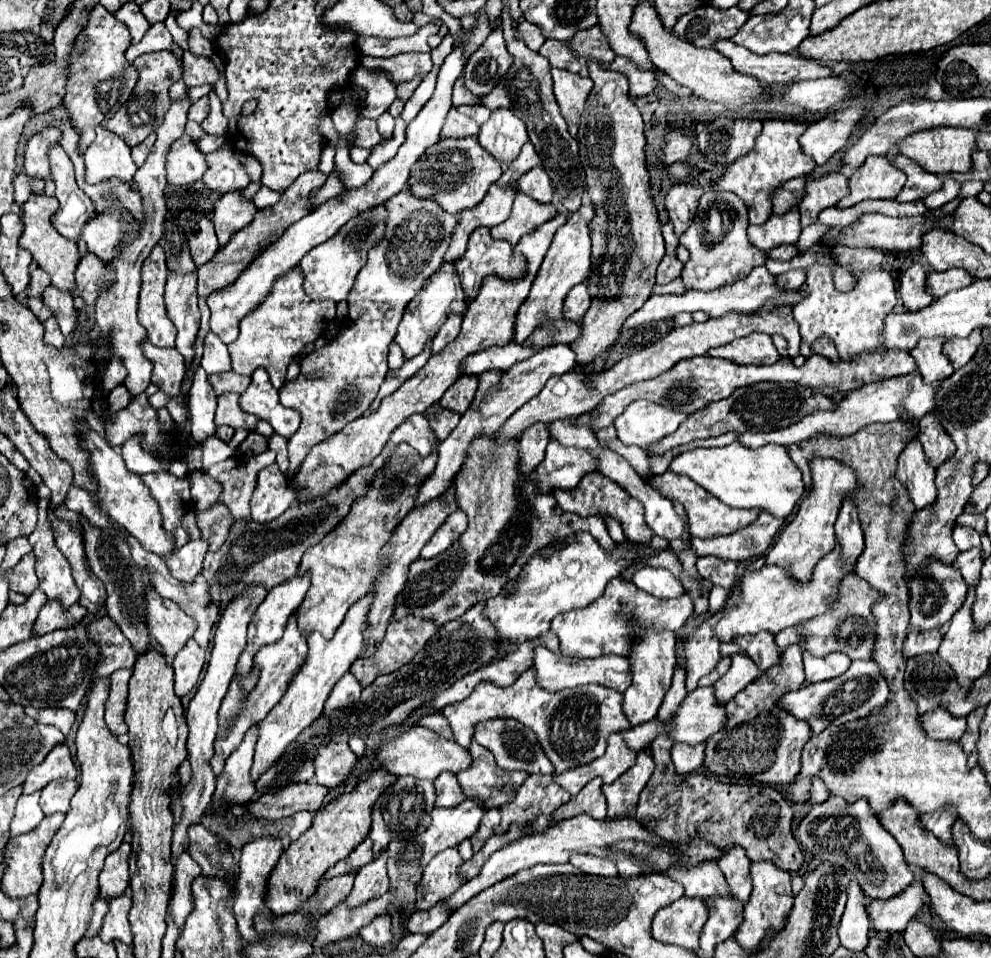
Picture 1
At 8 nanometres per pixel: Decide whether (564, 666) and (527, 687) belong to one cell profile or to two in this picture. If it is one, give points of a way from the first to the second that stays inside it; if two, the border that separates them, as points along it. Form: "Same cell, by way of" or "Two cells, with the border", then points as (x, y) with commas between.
Two cells, with the border (533, 668), (536, 668), (537, 682), (542, 686), (542, 689), (547, 689), (551, 692), (573, 689), (582, 685), (598, 684), (615, 689), (623, 694)

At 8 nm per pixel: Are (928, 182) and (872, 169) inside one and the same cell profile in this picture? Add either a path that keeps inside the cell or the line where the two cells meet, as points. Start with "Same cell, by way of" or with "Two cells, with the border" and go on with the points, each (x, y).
Two cells, with the border (891, 157), (891, 162), (896, 167), (899, 167), (907, 175), (906, 184), (904, 185), (902, 191), (898, 193), (898, 196), (895, 199)

